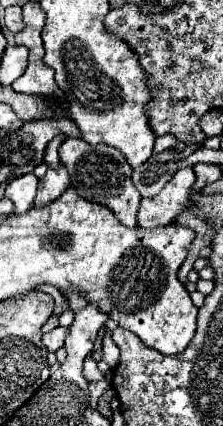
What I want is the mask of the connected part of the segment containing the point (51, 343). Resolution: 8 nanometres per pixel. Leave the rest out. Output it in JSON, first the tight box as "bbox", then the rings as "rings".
{"bbox":[44,326,70,352],"rings":[[[58,326],[58,328],[54,328],[52,332],[46,332],[44,334],[44,346],[50,350],[50,352],[56,352],[60,346],[64,346],[64,338],[66,338],[66,332],[70,332],[68,328],[64,328],[64,326]]]}

